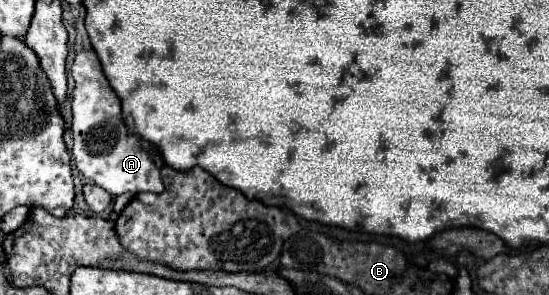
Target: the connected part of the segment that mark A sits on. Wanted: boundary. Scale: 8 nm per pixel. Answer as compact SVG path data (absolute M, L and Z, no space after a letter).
M93 50L79 52L71 66L71 76L75 80L71 110L73 110L73 156L77 170L93 184L105 188L109 194L139 194L139 192L155 192L163 190L161 170L155 162L157 150L153 144L139 136L131 136L123 116L121 116L121 100L109 86L99 58Z

